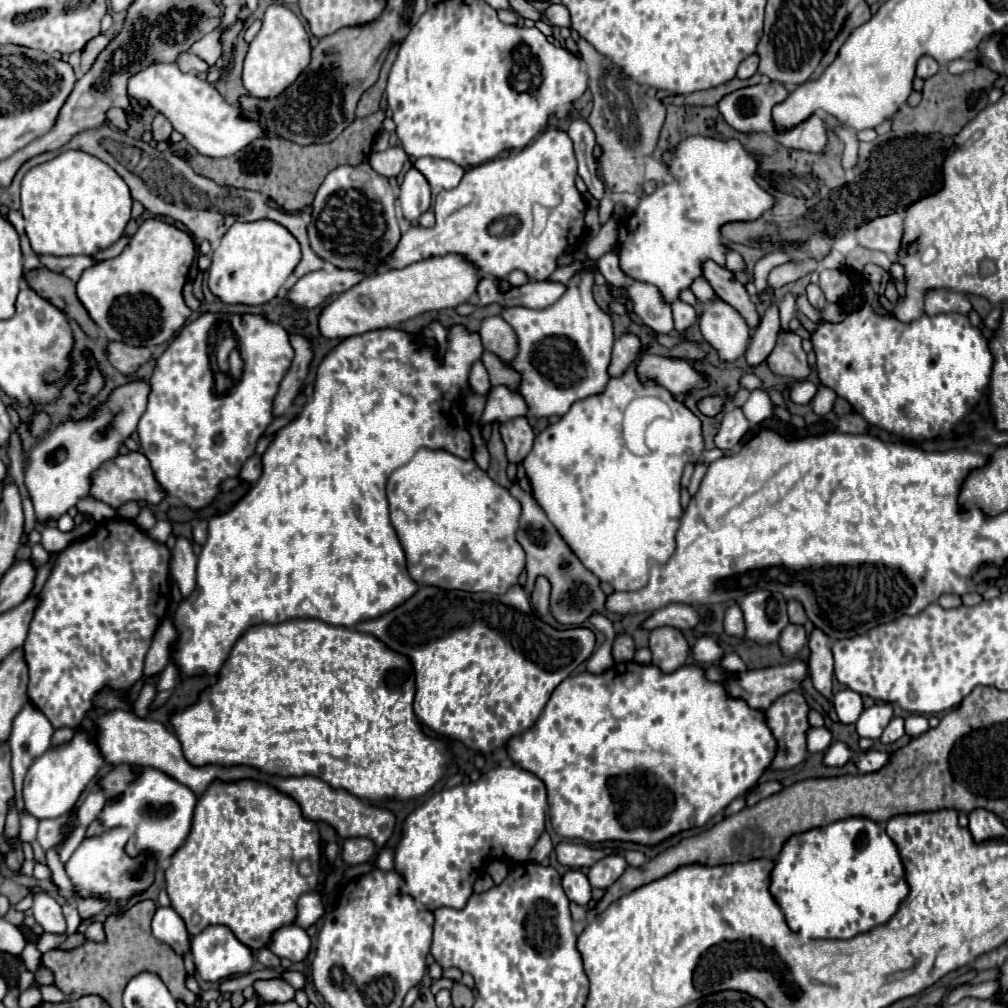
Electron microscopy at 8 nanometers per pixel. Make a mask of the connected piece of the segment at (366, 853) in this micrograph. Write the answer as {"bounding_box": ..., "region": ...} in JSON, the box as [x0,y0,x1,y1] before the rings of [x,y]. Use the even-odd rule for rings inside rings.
{"bounding_box":[341,837,375,865],"region":[[[355,837],[355,839],[345,839],[341,857],[343,857],[343,861],[349,863],[349,865],[359,865],[359,863],[369,861],[373,853],[375,853],[375,845],[373,845],[371,839]]]}

